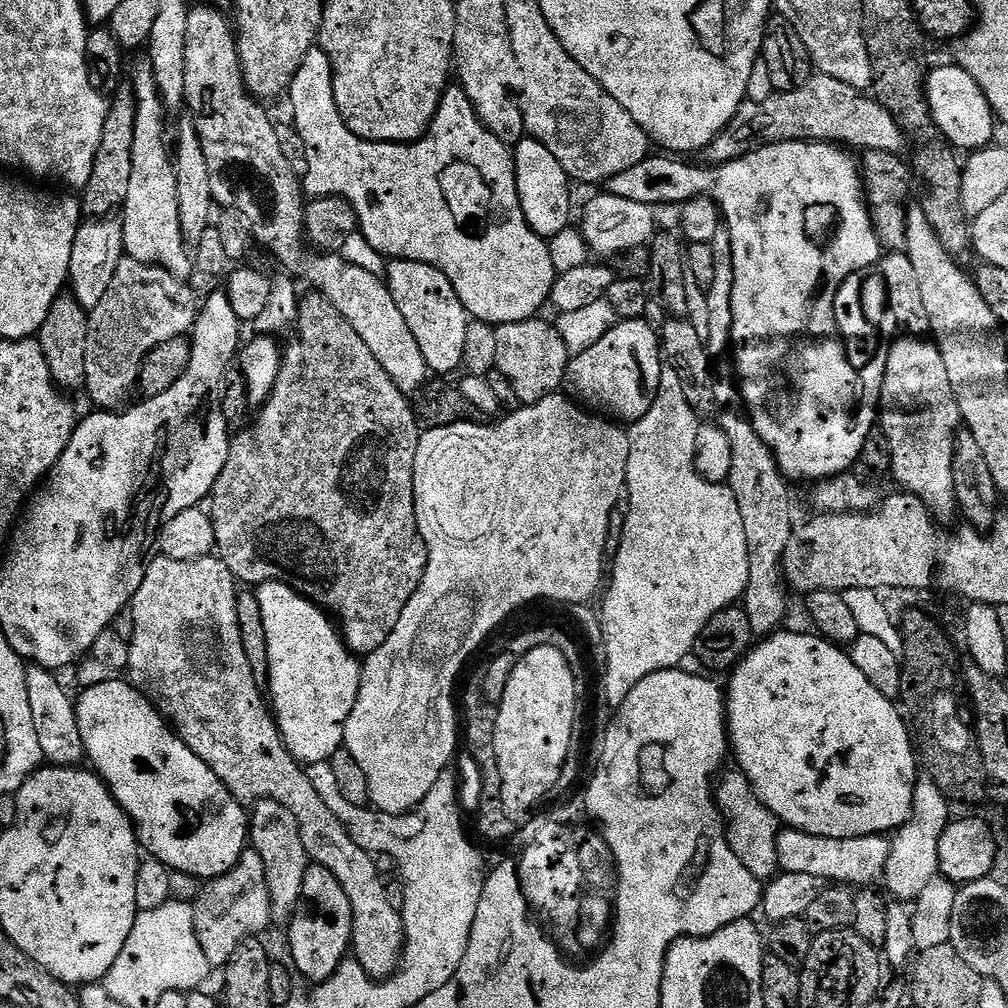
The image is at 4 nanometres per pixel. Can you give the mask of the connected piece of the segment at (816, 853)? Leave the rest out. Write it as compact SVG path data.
M785 827L778 838L780 872L812 874L840 886L868 886L883 877L891 844L891 839L884 834L862 838L818 838L796 828Z

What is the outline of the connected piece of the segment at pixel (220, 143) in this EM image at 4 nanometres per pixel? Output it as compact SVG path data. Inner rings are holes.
M193 3L188 10L186 18L186 94L184 95L184 103L187 111L190 113L193 122L198 130L198 138L202 142L202 154L206 158L206 170L210 170L210 194L215 203L221 209L231 210L237 213L247 221L251 228L253 241L257 245L260 244L264 248L269 248L276 255L276 260L281 264L285 273L291 274L297 281L312 284L315 291L320 292L326 298L330 298L330 302L334 302L334 306L338 309L338 314L342 314L342 318L346 318L346 322L350 322L350 326L354 326L354 330L358 334L358 338L362 338L362 342L366 342L367 348L373 352L374 358L378 358L382 370L386 370L386 374L390 374L390 378L394 382L394 386L398 386L398 390L402 390L404 395L412 398L419 393L420 389L428 383L430 379L430 371L427 362L422 354L422 349L418 346L418 341L414 338L414 333L406 324L406 320L402 318L402 313L398 310L398 305L391 296L391 290L388 289L387 283L377 273L370 270L362 270L362 266L354 266L350 262L346 262L343 256L333 254L331 252L322 252L313 250L304 235L304 205L306 203L306 193L302 187L301 177L297 176L295 170L290 166L290 162L286 162L286 154L282 154L282 150L278 147L278 134L276 133L276 124L274 120L264 113L265 105L261 103L257 97L249 92L244 84L244 75L240 69L240 55L238 54L238 46L236 45L236 33L233 25L219 12L216 8L211 8L208 4Z

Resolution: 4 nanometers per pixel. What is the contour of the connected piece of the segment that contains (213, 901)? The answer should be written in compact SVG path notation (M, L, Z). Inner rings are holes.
M250 846L245 847L239 863L226 875L207 881L199 889L192 905L195 933L202 952L211 967L222 968L242 941L262 935L260 933L273 921L265 863L261 855Z

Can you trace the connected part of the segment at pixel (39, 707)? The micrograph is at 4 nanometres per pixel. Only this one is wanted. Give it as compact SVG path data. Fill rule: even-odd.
M32 666L27 669L26 676L26 694L30 697L30 718L32 719L32 734L35 747L45 756L49 765L57 768L74 768L85 763L84 743L82 734L78 730L78 718L76 717L76 706L73 697L68 697L66 689L60 685L60 680L55 671Z

